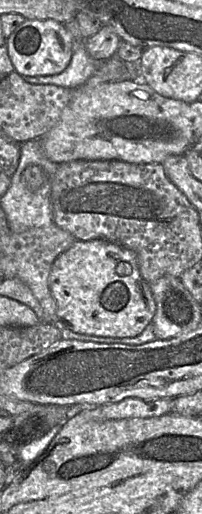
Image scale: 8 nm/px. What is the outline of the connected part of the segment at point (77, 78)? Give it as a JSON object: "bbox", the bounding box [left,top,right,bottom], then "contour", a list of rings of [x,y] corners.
{"bbox":[24,44,103,88],"contour":[[[77,44],[71,61],[68,67],[61,73],[56,75],[46,75],[46,76],[25,76],[24,79],[31,84],[40,85],[56,85],[65,88],[78,88],[81,87],[86,81],[97,71],[99,64],[103,61],[97,61],[92,58],[83,44]]]}

